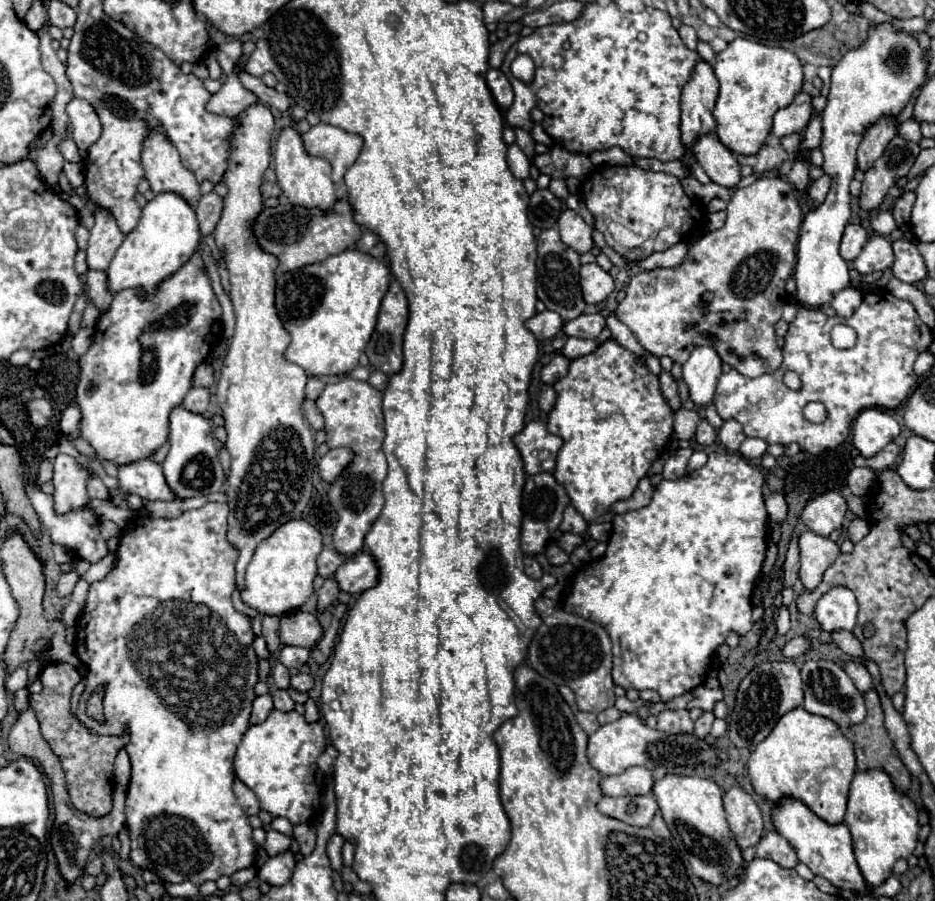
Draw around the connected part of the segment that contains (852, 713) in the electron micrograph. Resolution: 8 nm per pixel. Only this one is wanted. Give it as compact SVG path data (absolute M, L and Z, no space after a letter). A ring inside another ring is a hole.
M807 659L801 667L801 679L803 679L803 689L805 689L803 707L809 713L827 717L827 719L835 721L841 729L857 725L865 719L867 711L865 711L863 693L853 685L853 681L841 669L841 665L837 665L833 661L823 661L823 659Z

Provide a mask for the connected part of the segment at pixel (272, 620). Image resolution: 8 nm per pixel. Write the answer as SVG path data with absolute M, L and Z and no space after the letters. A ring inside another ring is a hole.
M263 617L263 627L261 627L261 635L267 641L267 649L269 653L277 653L281 649L281 641L279 641L279 617Z

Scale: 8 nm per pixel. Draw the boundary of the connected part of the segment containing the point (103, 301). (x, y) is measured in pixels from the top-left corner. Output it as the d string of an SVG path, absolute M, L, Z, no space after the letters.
M87 271L87 299L103 313L105 309L109 309L113 297L107 291L107 275L101 271Z

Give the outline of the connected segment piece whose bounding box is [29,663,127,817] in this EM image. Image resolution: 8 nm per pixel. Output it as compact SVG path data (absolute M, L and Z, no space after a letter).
M69 663L45 665L45 669L41 669L39 681L43 683L43 689L41 693L31 695L29 707L35 711L39 719L43 739L49 743L49 747L61 761L61 767L67 777L67 789L69 789L71 803L87 815L103 817L113 807L113 783L115 783L113 761L117 757L117 751L125 747L127 735L121 735L121 737L93 735L77 721L77 717L71 713L69 697L71 697L73 687L81 681L81 675Z

